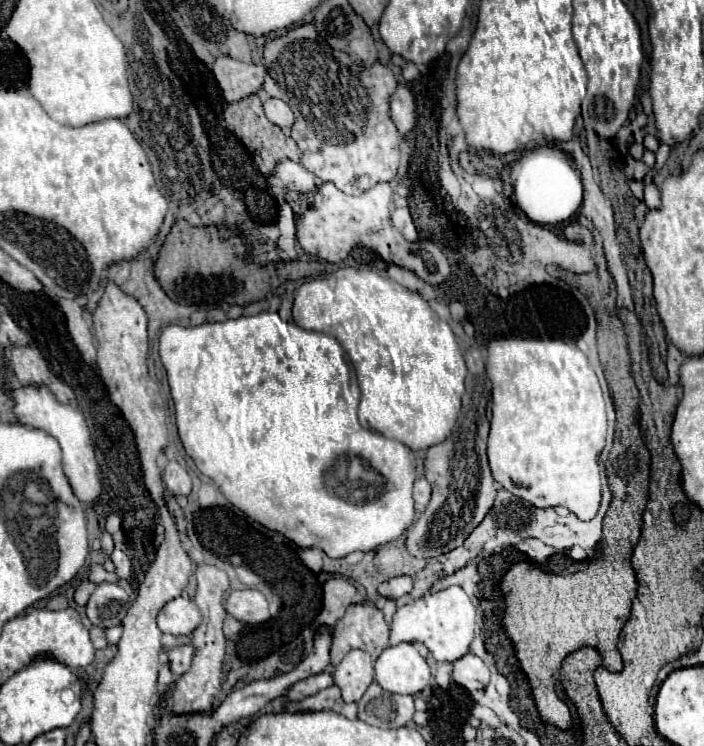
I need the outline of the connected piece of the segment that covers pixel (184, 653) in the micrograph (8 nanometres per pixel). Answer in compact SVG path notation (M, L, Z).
M185 644L185 646L169 650L169 664L171 664L173 674L177 674L177 676L185 674L191 668L195 654L197 654L197 650L193 644Z

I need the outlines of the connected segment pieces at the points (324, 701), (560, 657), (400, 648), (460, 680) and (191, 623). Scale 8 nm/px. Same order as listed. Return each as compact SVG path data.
M331 686L327 690L321 690L301 702L291 702L287 704L287 712L299 712L299 710L333 710L339 712L347 718L357 718L357 704L347 704L341 698L341 690L337 686Z
M619 478L619 490L615 490L611 506L603 518L603 536L601 536L599 556L589 562L587 570L554 574L533 568L529 562L517 562L511 565L501 580L501 592L505 594L505 604L507 604L505 616L503 616L503 626L509 634L509 638L513 640L521 668L525 670L525 674L531 682L533 698L535 698L541 718L549 724L555 724L561 730L571 728L571 712L569 712L567 704L555 694L553 686L555 686L555 674L559 672L565 656L579 650L581 646L591 644L603 656L603 666L607 670L621 672L621 668L623 668L617 640L619 640L619 632L623 630L627 618L631 616L631 602L637 594L637 580L635 580L635 570L631 566L631 554L641 536L643 510L645 510L647 498L649 498L649 490L639 490L639 486L635 486L635 490L631 490L631 484L627 484L627 478Z
M407 642L389 646L375 662L375 680L393 694L417 694L429 686L427 660Z
M469 652L453 664L453 680L469 692L483 690L489 682L489 668L479 656Z
M179 596L167 602L157 616L159 630L175 636L191 634L199 626L199 622L201 622L201 610L187 596Z

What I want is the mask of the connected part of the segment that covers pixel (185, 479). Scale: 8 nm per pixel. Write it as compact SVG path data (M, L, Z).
M169 462L165 466L165 474L163 474L163 482L165 486L169 488L171 494L183 494L183 496L189 496L191 492L191 476L189 472L179 464L179 462Z

